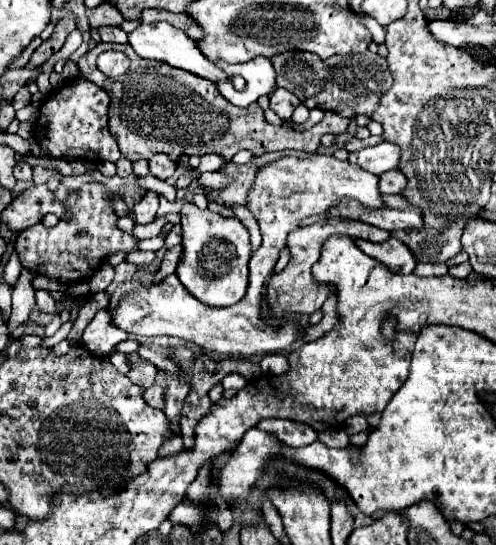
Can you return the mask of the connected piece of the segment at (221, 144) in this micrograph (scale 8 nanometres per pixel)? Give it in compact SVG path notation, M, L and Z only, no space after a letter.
M100 44L78 60L78 68L84 78L102 86L110 94L110 130L118 140L120 152L132 162L140 158L150 160L158 152L166 152L174 160L178 160L182 154L218 154L226 162L230 162L240 150L248 150L254 156L278 150L302 150L312 154L318 150L320 138L324 134L344 134L352 122L350 118L336 116L336 112L324 112L322 122L304 132L296 132L290 126L272 126L266 122L264 110L258 104L252 104L250 108L236 108L234 104L228 104L224 96L220 96L216 84L210 80L192 76L192 72L176 70L162 62L144 60L136 56L130 44L106 48L118 48L130 58L130 68L126 74L110 82L100 82L100 70L96 66Z

